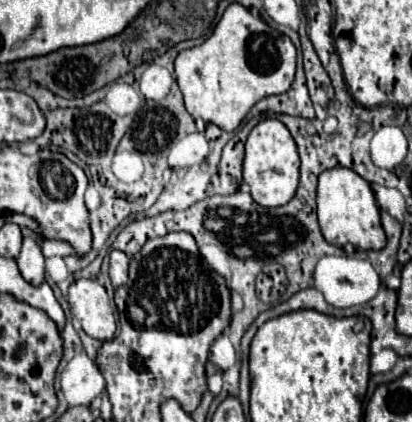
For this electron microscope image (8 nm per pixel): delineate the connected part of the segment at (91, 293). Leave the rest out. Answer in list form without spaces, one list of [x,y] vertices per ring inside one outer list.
[[[76,279],[68,289],[72,315],[80,321],[86,335],[110,341],[116,331],[116,319],[104,285],[96,279]]]

